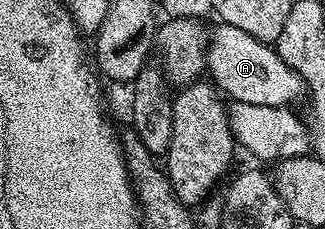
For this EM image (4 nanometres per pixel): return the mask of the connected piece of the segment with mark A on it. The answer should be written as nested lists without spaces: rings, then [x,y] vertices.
[[[234,21],[211,30],[207,42],[207,70],[223,94],[241,103],[289,106],[305,94],[302,78],[280,57],[274,48]]]

